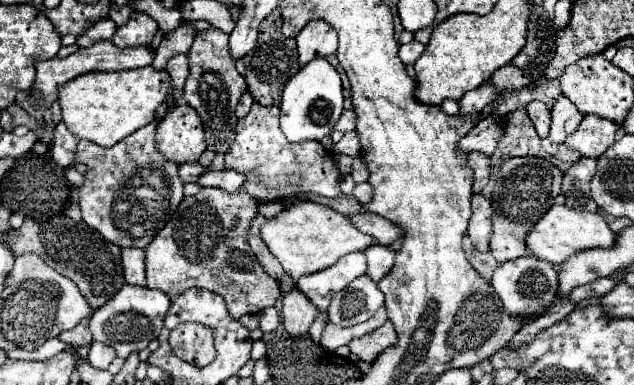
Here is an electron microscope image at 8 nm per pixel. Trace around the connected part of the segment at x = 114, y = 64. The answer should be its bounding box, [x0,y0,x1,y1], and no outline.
[17,40,155,120]

